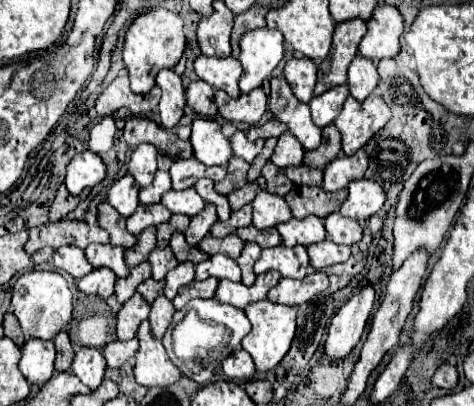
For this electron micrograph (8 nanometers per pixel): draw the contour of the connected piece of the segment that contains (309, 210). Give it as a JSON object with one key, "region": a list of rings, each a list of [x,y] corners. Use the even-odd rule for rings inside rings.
{"region":[[[294,186],[292,192],[288,192],[284,198],[294,218],[306,218],[310,214],[326,218],[346,200],[346,188],[338,192],[324,192],[320,186]]]}

